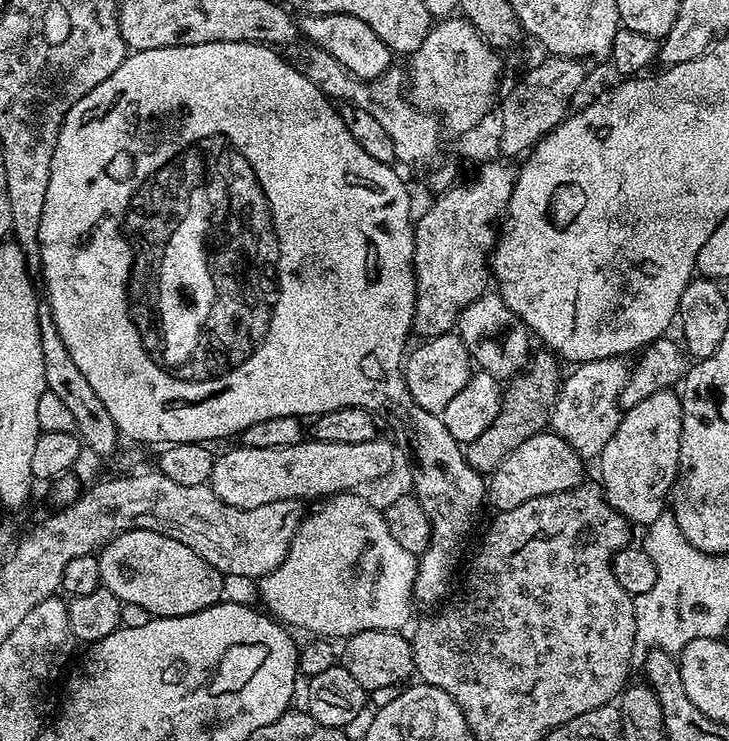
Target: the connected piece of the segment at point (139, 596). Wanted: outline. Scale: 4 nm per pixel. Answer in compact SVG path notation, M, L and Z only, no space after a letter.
M130 530L118 534L107 546L100 549L100 582L108 588L125 605L133 604L136 608L148 612L149 617L189 616L195 612L206 610L210 606L221 603L224 577L210 562L198 558L190 546L182 546L174 538L166 534L158 534L154 530Z

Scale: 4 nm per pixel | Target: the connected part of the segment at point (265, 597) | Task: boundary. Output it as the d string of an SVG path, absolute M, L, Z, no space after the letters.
M337 494L321 504L324 505L317 512L309 511L305 515L290 542L287 558L274 571L259 577L259 603L265 604L263 607L289 629L321 632L319 635L324 638L335 638L336 635L347 638L362 630L399 632L407 629L413 619L412 591L417 557L398 546L394 534L390 534L390 526L386 526L383 511L363 500L360 494Z

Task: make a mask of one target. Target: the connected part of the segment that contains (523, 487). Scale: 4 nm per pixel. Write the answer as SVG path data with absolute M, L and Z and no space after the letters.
M545 430L538 433L534 438L526 438L526 442L522 442L522 446L518 446L518 450L514 450L504 461L497 466L494 471L487 477L486 480L486 500L489 505L493 504L493 509L505 512L506 510L514 510L514 506L522 506L522 502L530 502L530 498L538 498L539 496L545 496L546 494L558 494L562 490L570 490L571 488L577 488L580 483L585 479L584 476L584 464L585 461L579 454L572 449L560 436L557 436L555 432L551 430Z

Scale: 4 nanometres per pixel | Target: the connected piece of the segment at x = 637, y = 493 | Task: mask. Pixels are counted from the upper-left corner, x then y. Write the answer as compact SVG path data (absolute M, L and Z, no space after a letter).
M665 390L658 394L650 394L650 398L638 402L638 406L627 409L621 415L618 430L614 430L610 442L606 442L606 446L600 451L598 463L606 495L613 508L618 509L633 525L650 525L654 518L658 518L658 514L666 511L666 501L673 491L680 470L680 439L683 425L682 406L675 391Z

